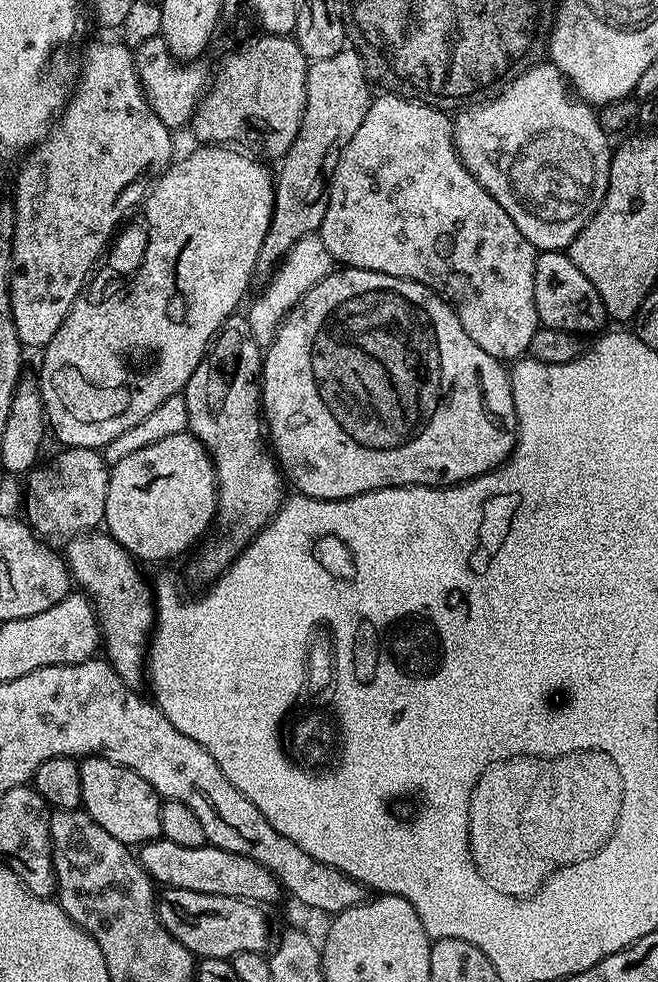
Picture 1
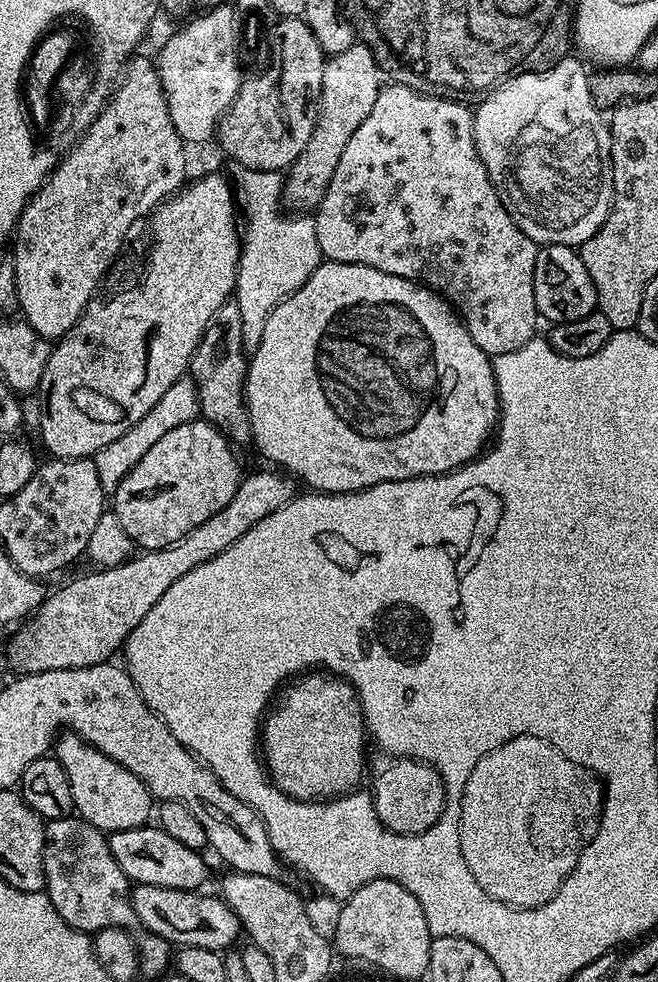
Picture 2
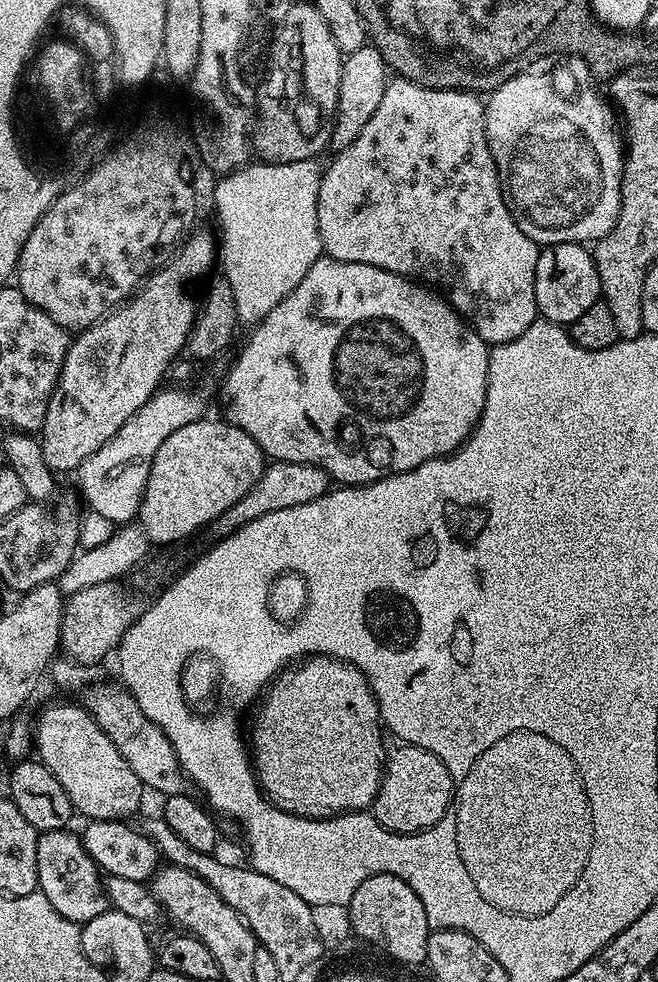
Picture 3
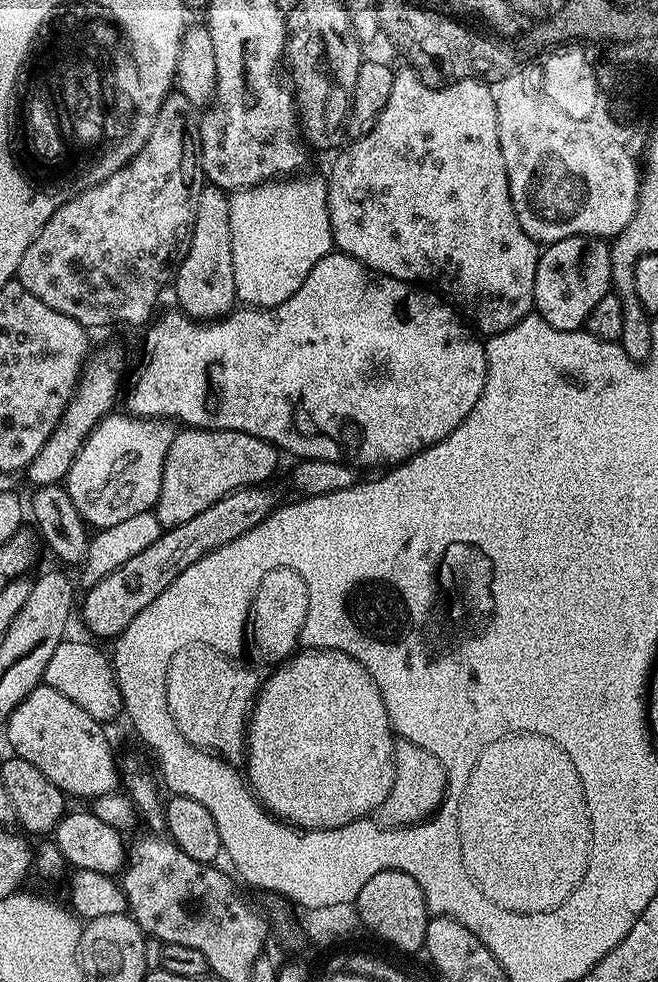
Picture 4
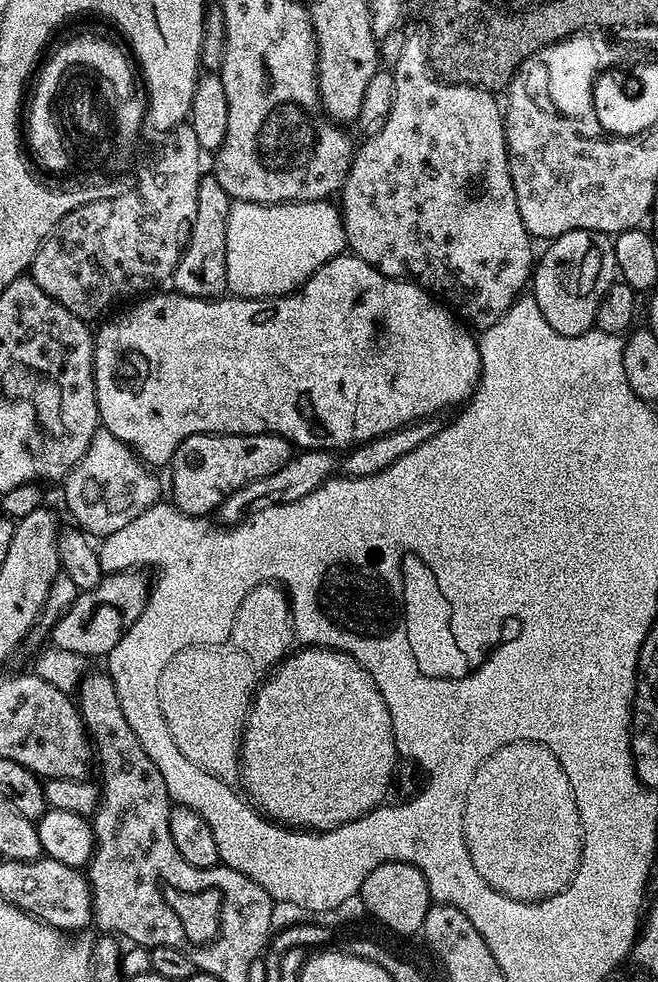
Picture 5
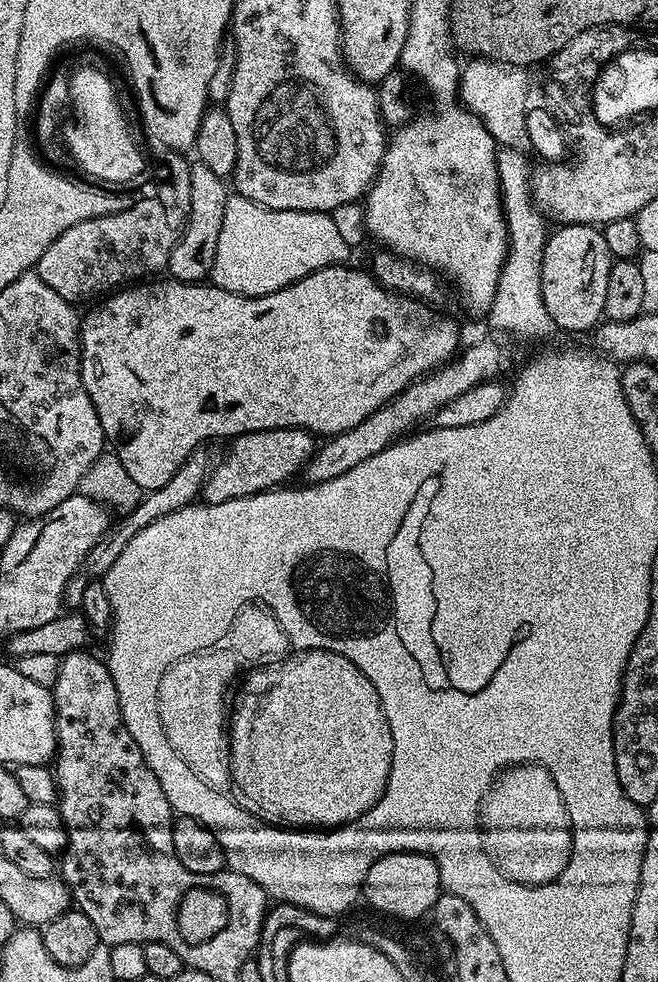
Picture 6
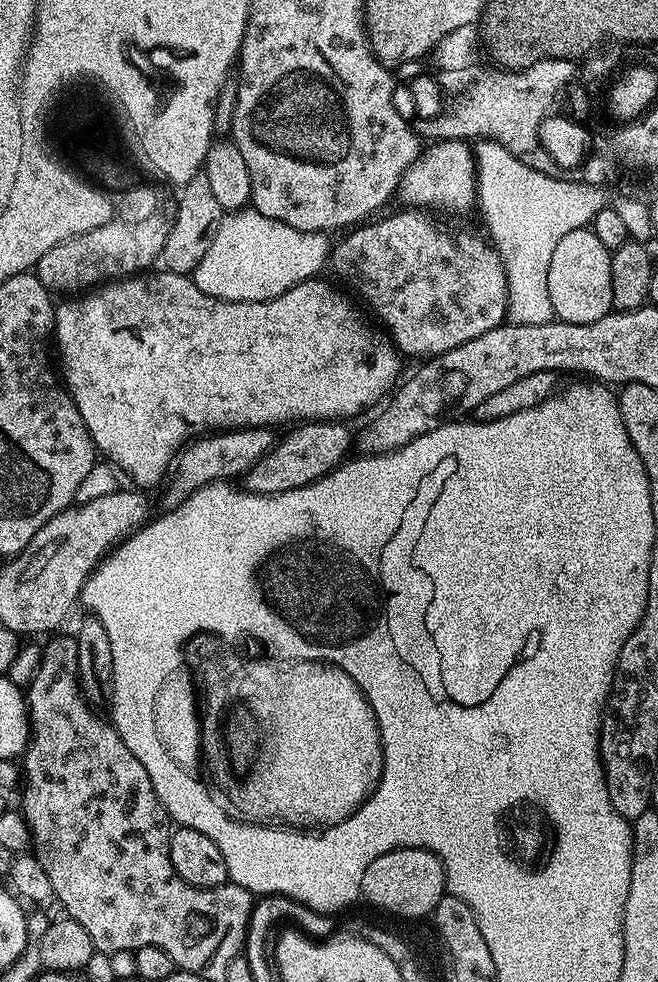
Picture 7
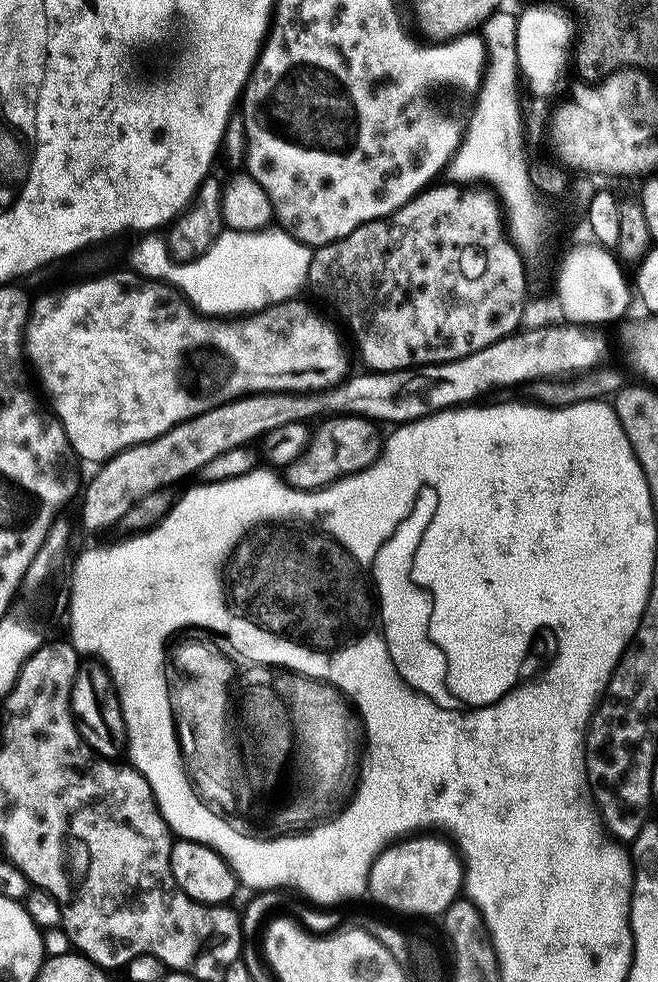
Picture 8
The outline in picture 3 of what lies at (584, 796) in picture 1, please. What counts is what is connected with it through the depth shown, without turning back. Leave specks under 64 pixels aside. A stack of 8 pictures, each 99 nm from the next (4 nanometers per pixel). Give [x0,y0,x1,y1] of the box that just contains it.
[448,734,584,920]

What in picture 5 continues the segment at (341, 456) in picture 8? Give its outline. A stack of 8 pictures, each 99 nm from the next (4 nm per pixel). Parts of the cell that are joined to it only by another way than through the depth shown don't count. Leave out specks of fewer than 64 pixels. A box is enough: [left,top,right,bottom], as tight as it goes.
[170,432,293,517]

